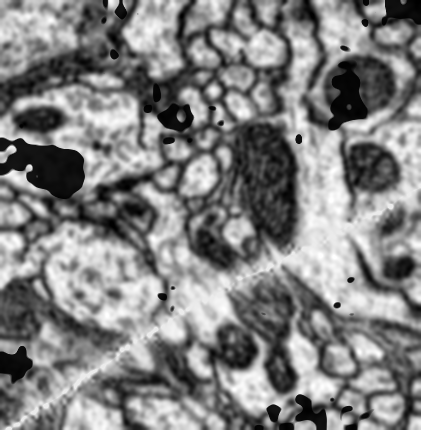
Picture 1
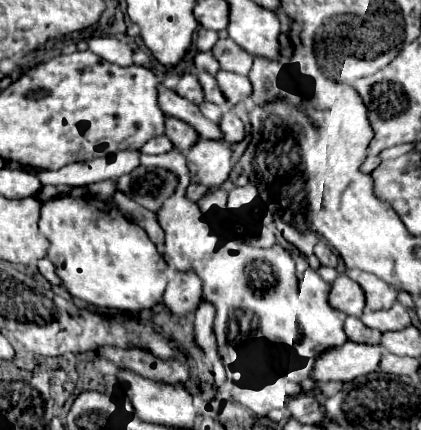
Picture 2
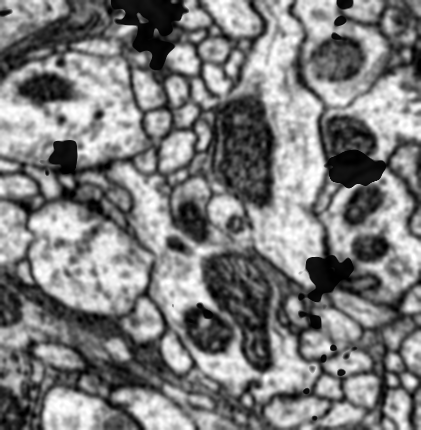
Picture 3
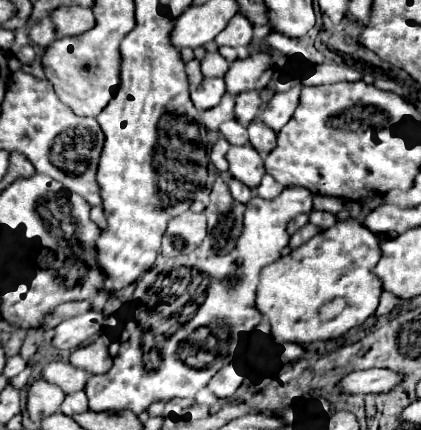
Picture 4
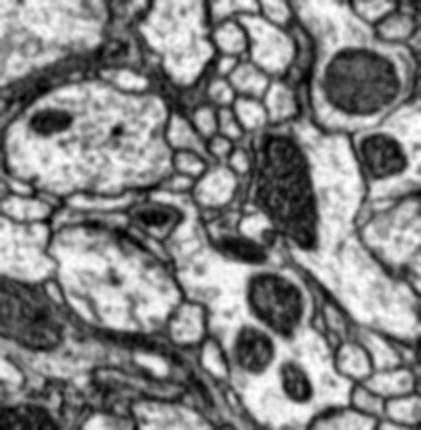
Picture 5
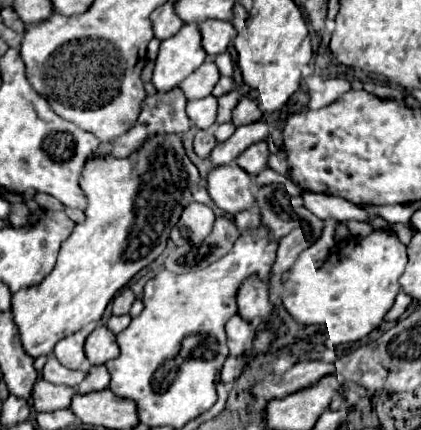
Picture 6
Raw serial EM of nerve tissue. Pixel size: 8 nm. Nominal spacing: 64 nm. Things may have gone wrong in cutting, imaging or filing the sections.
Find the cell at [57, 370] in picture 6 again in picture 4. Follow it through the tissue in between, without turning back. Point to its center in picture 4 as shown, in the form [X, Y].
[70, 380]

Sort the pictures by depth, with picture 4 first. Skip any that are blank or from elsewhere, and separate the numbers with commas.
4, 3, 1, 5, 2, 6

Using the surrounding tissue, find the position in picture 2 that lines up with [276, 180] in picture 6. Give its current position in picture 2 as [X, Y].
[164, 158]

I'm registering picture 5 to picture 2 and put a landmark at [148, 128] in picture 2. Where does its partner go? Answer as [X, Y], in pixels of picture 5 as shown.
[162, 165]

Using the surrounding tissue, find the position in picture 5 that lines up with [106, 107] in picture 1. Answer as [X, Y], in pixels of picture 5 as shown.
[125, 104]

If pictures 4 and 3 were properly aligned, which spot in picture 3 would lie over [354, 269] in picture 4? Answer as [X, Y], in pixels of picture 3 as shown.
[57, 241]

